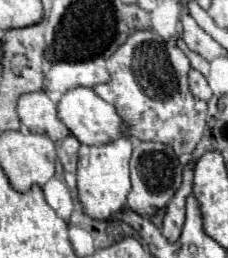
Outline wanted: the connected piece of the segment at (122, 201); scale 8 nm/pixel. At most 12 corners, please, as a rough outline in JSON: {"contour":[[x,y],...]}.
{"contour":[[132,142],[80,146],[78,196],[92,218],[126,206]]}

